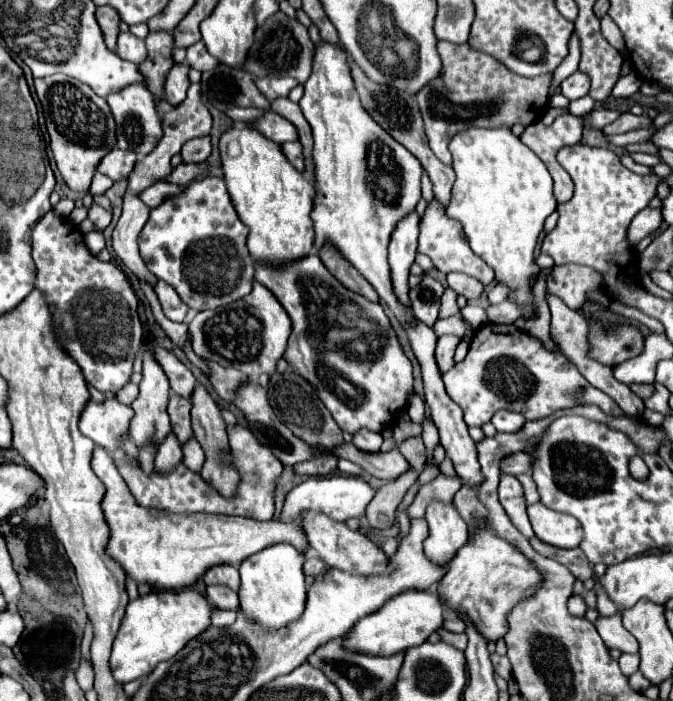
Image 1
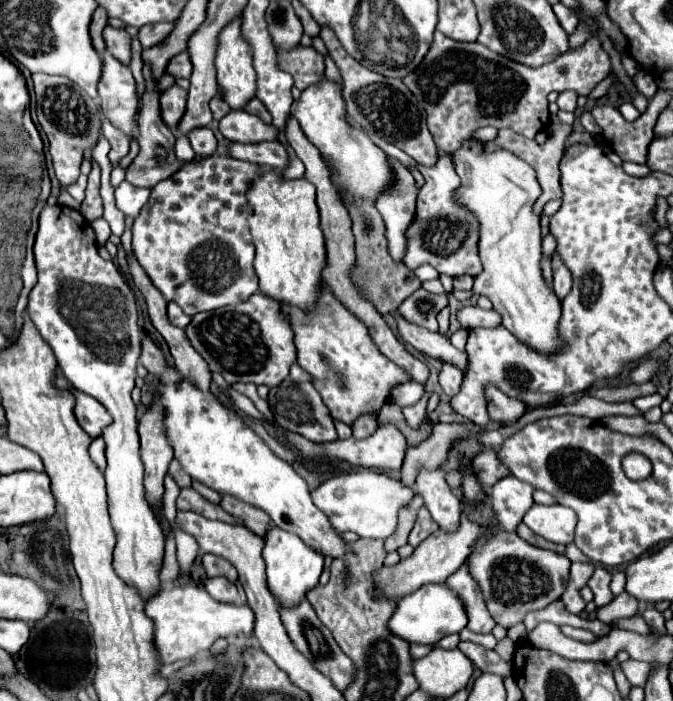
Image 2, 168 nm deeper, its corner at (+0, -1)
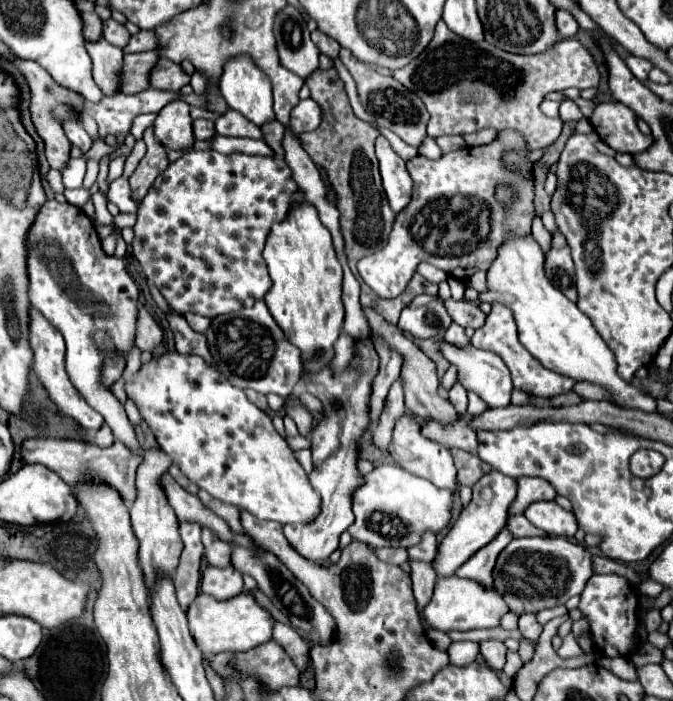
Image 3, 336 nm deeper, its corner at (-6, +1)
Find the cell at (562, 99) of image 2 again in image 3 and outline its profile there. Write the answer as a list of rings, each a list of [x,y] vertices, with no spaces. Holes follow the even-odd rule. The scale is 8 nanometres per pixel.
[[[564,100],[564,102],[560,104],[560,118],[562,118],[564,122],[568,122],[568,120],[580,120],[580,118],[582,118],[582,112],[580,112],[580,108],[576,106],[576,102]]]

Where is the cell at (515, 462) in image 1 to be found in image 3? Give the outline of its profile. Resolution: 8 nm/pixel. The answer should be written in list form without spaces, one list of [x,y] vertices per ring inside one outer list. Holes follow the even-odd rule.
[[[452,448],[450,452],[452,452],[456,468],[458,468],[458,484],[474,486],[484,474],[488,474],[492,470],[492,466],[482,462],[478,458],[478,454],[470,454],[460,448]]]

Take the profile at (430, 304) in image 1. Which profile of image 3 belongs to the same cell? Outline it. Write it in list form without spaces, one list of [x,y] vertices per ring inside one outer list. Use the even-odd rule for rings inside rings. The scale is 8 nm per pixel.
[[[420,294],[400,314],[398,326],[416,338],[444,336],[452,318],[438,296]]]

